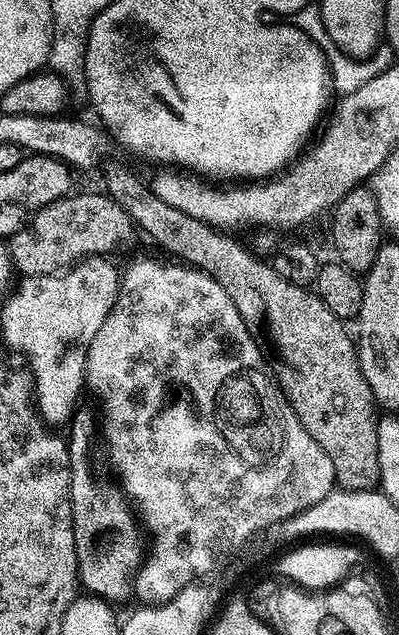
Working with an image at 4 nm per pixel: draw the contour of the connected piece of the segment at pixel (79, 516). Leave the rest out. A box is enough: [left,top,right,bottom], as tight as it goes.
[70,448,144,603]

